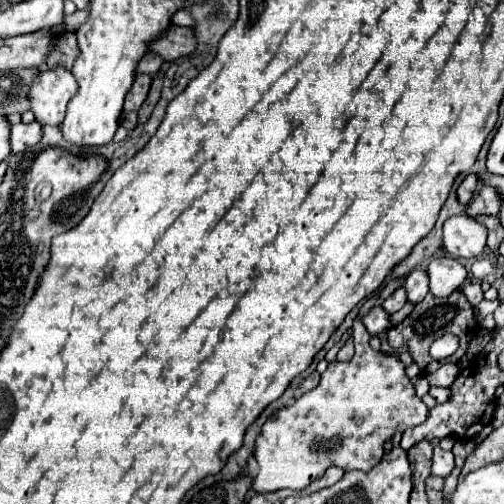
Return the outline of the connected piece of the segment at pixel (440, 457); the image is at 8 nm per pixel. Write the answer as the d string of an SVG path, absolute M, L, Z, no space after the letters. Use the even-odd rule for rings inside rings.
M434 447L432 455L432 475L446 477L454 469L454 455L450 451L442 451L440 447Z

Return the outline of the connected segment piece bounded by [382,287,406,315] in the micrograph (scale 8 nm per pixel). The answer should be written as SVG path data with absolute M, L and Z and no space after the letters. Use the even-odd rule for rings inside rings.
M400 287L400 289L396 289L384 303L382 303L382 307L386 309L386 313L396 313L396 311L400 311L402 307L404 307L404 303L406 303L406 293L404 293L404 287Z

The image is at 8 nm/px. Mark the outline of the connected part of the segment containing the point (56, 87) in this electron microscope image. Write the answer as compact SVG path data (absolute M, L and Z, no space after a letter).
M56 67L56 69L38 71L38 75L32 79L32 91L28 91L30 109L36 115L36 121L40 121L42 125L60 125L66 115L66 105L76 95L76 89L78 83L68 69Z

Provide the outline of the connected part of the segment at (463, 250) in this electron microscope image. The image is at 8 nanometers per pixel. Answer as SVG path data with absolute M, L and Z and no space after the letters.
M468 215L450 217L444 223L444 249L454 259L474 259L486 247L486 229Z

